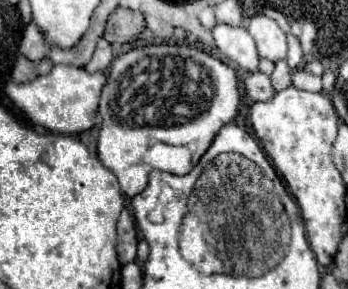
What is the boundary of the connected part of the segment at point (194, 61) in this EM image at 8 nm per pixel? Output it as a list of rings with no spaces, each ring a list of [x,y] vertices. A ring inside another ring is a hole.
[[[144,46],[118,56],[108,72],[108,82],[100,98],[102,128],[98,138],[98,158],[100,162],[116,174],[120,188],[126,196],[136,196],[148,184],[150,170],[162,170],[170,174],[188,174],[210,148],[214,134],[226,122],[232,122],[238,114],[240,92],[238,74],[232,66],[214,58],[212,54],[190,48],[190,46]]]

